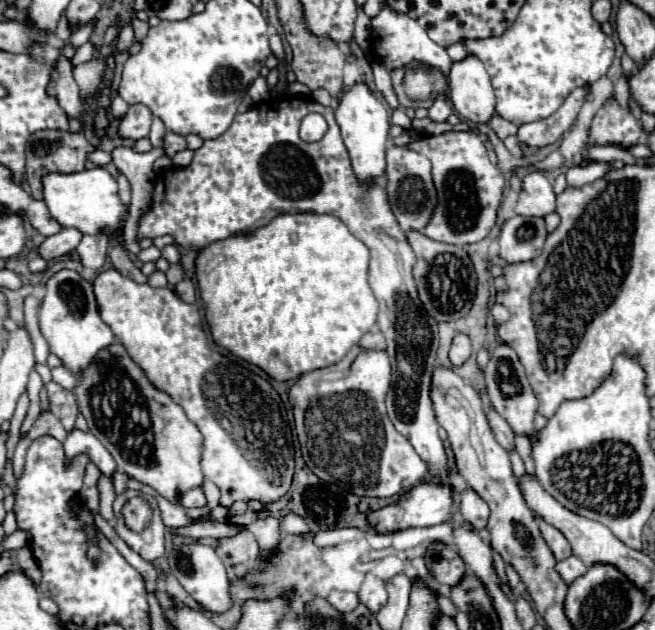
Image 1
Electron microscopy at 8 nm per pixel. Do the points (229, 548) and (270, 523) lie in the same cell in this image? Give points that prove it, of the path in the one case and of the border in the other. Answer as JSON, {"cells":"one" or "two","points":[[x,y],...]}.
{"cells":"two","points":[[249,530],[255,535],[255,540],[258,540],[261,557]]}

